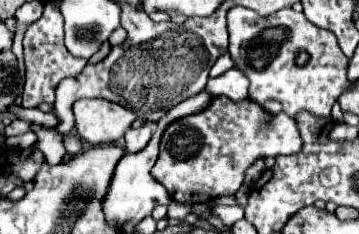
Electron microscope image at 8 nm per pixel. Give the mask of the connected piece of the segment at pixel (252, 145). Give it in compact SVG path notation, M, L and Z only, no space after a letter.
M219 95L219 97L213 97L207 109L175 119L165 127L159 141L159 159L153 165L151 175L169 191L171 199L197 205L221 195L235 195L235 191L245 183L245 171L255 159L267 157L267 155L273 155L273 157L295 155L301 151L301 147L303 147L303 141L301 141L299 129L291 117L285 117L285 113L277 113L275 117L271 117L269 113L263 111L263 107L259 107L249 99L235 103L229 97Z

